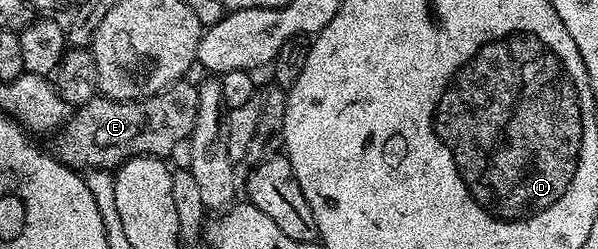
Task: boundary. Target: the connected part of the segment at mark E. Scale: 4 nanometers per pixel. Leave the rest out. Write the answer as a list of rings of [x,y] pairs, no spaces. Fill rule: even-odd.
[[[190,80],[176,81],[174,85],[164,89],[162,93],[154,93],[151,97],[142,97],[139,101],[115,101],[112,97],[96,95],[87,105],[80,105],[59,126],[55,137],[53,155],[63,165],[76,171],[92,169],[116,170],[131,157],[170,158],[175,149],[180,148],[190,138],[193,123],[197,119],[198,88],[190,85]]]

